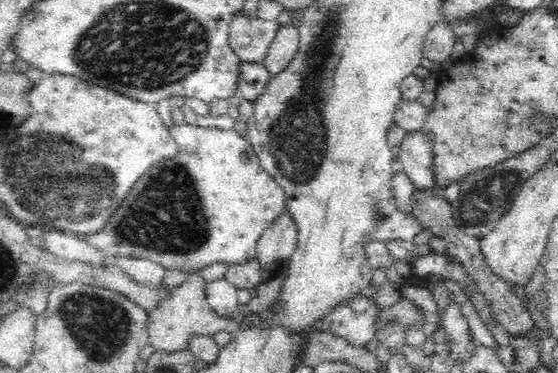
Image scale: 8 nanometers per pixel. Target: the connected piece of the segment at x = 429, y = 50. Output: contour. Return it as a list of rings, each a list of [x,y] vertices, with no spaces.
[[[445,20],[435,22],[433,28],[425,36],[424,57],[436,63],[446,64],[459,38],[461,36],[457,36]]]

